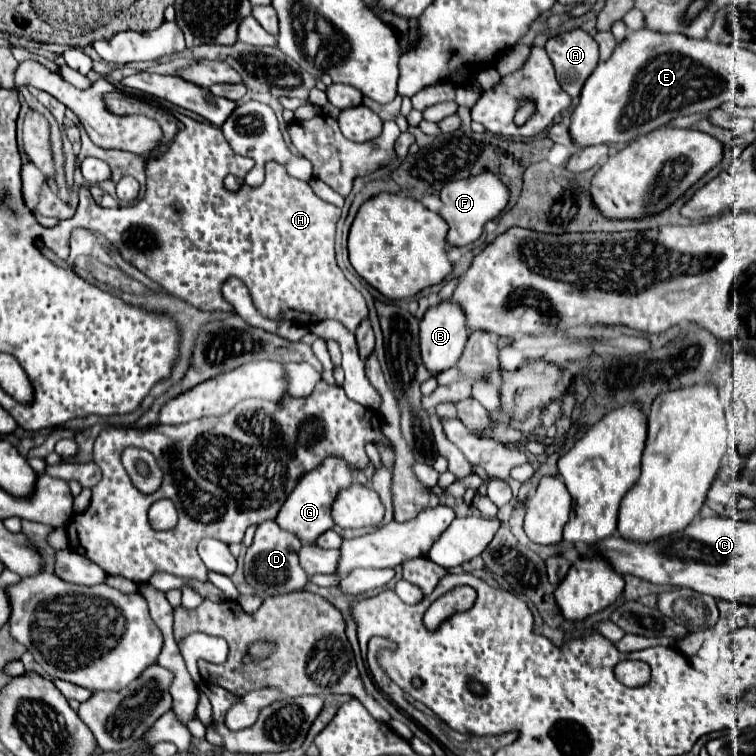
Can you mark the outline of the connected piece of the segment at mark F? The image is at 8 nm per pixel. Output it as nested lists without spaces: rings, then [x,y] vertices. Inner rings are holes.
[[[484,171],[484,173],[468,177],[468,179],[446,183],[440,193],[440,199],[444,203],[440,209],[440,215],[450,227],[448,245],[464,247],[464,245],[474,243],[482,235],[484,223],[496,219],[504,211],[504,207],[508,205],[508,197],[510,197],[508,187],[490,171]]]

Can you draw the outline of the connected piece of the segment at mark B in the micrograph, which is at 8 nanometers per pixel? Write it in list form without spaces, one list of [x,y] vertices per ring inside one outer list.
[[[450,301],[430,307],[420,321],[420,355],[424,357],[424,367],[428,367],[428,371],[432,371],[434,377],[440,371],[446,371],[448,367],[454,367],[464,351],[466,339],[468,339],[468,329],[466,329],[464,311],[460,307],[452,305]]]

